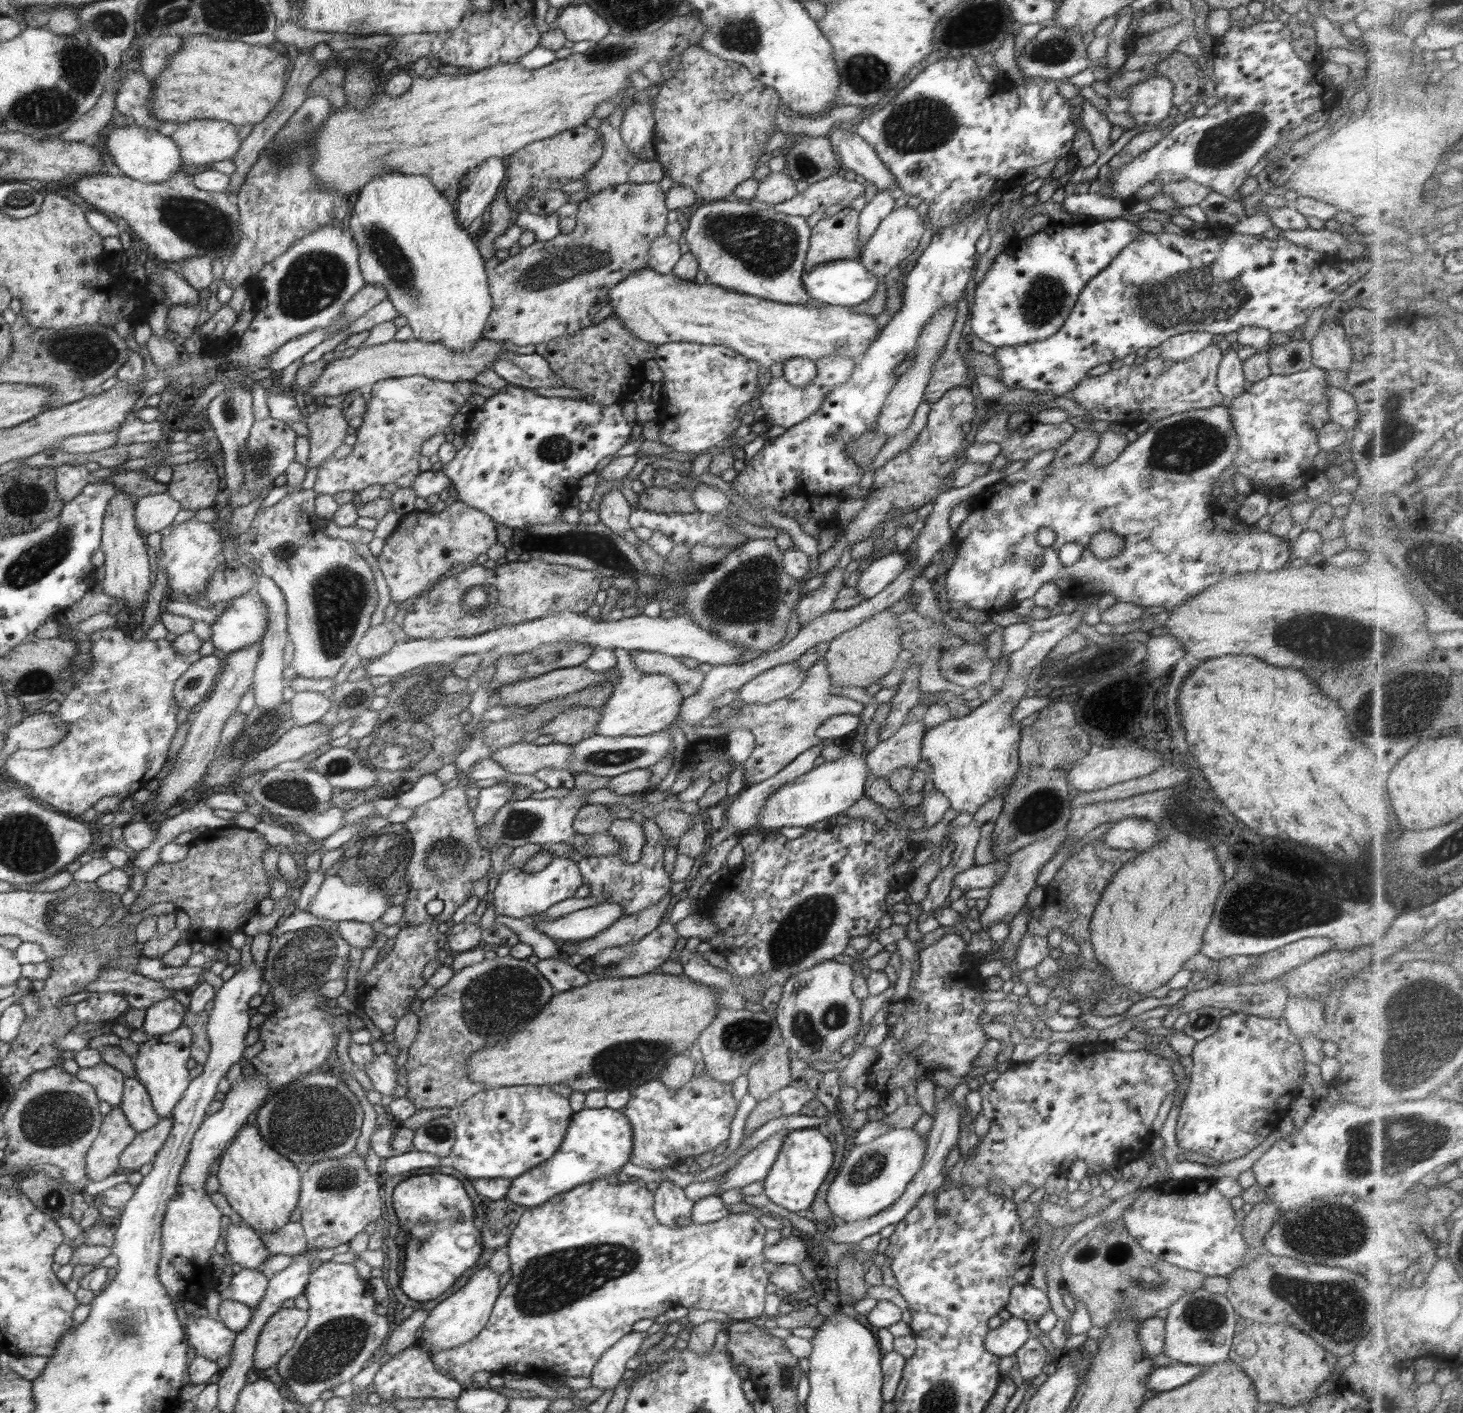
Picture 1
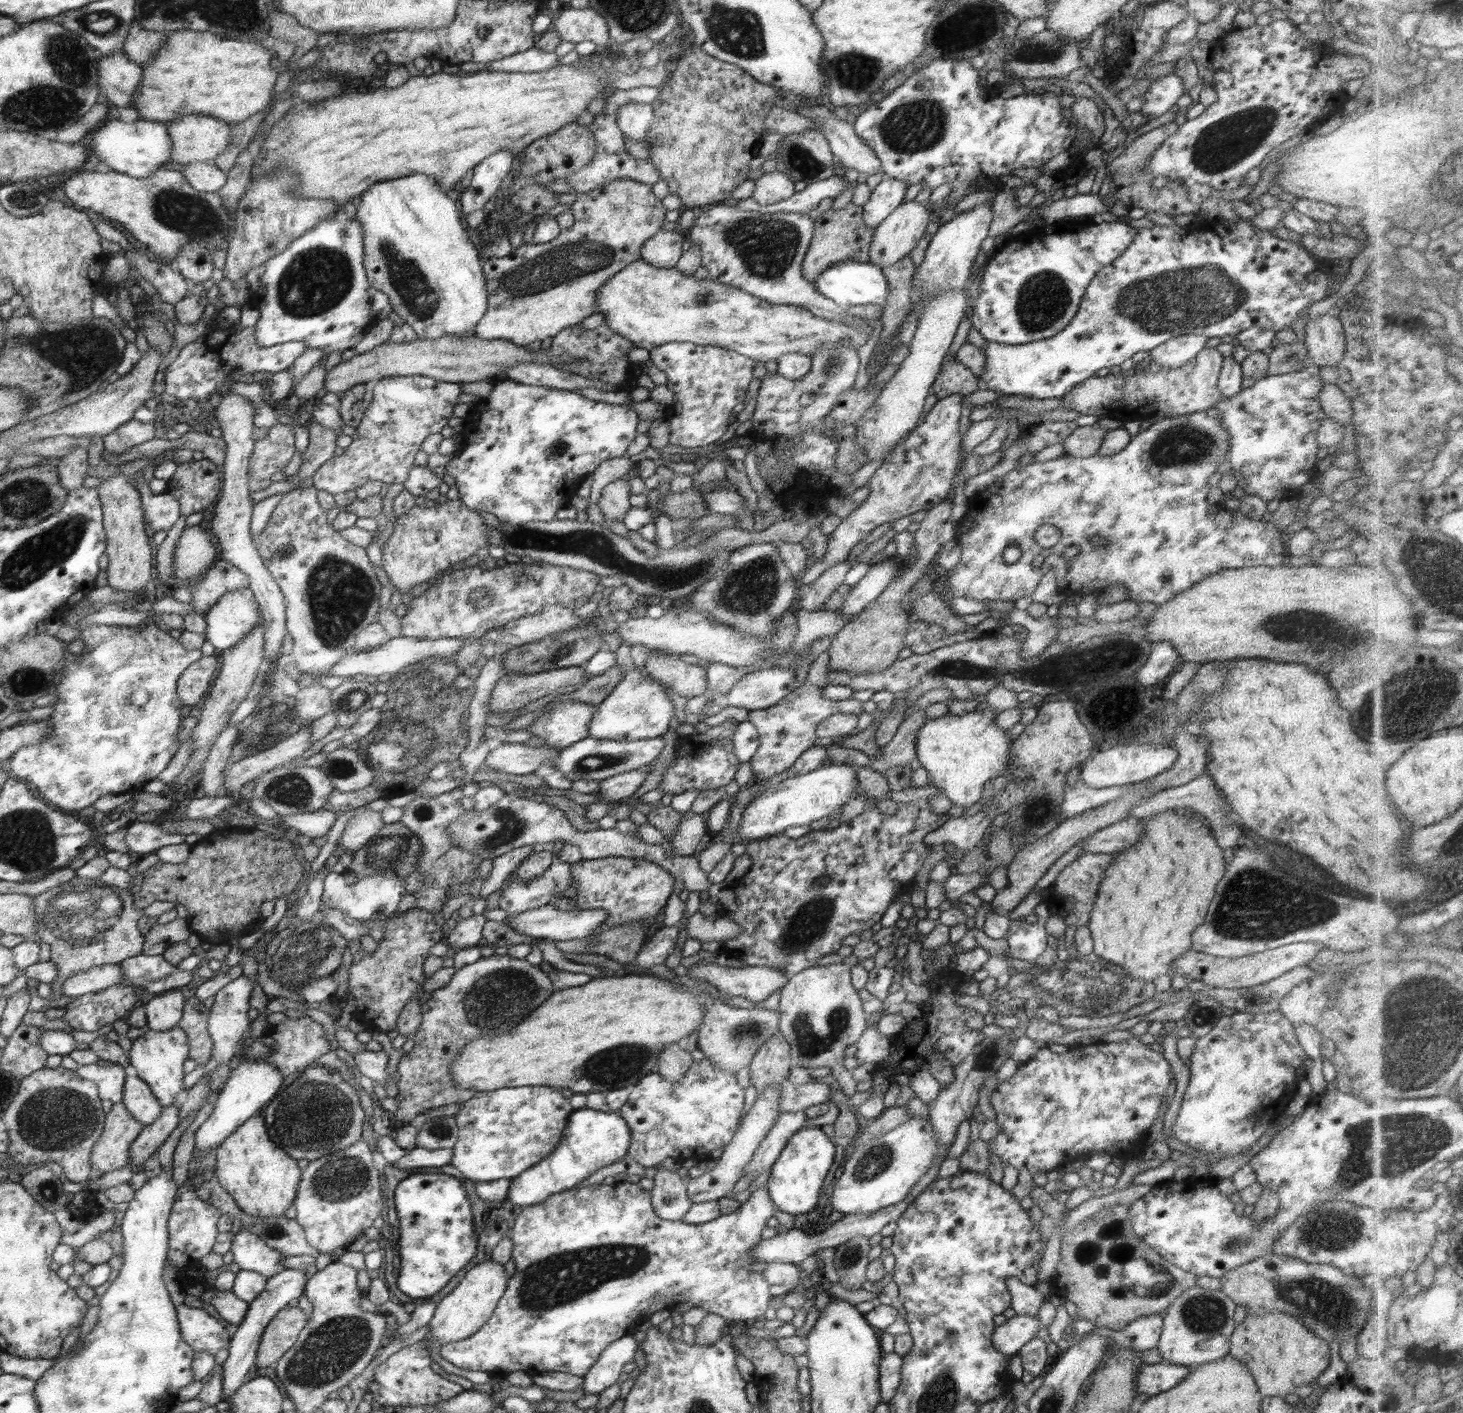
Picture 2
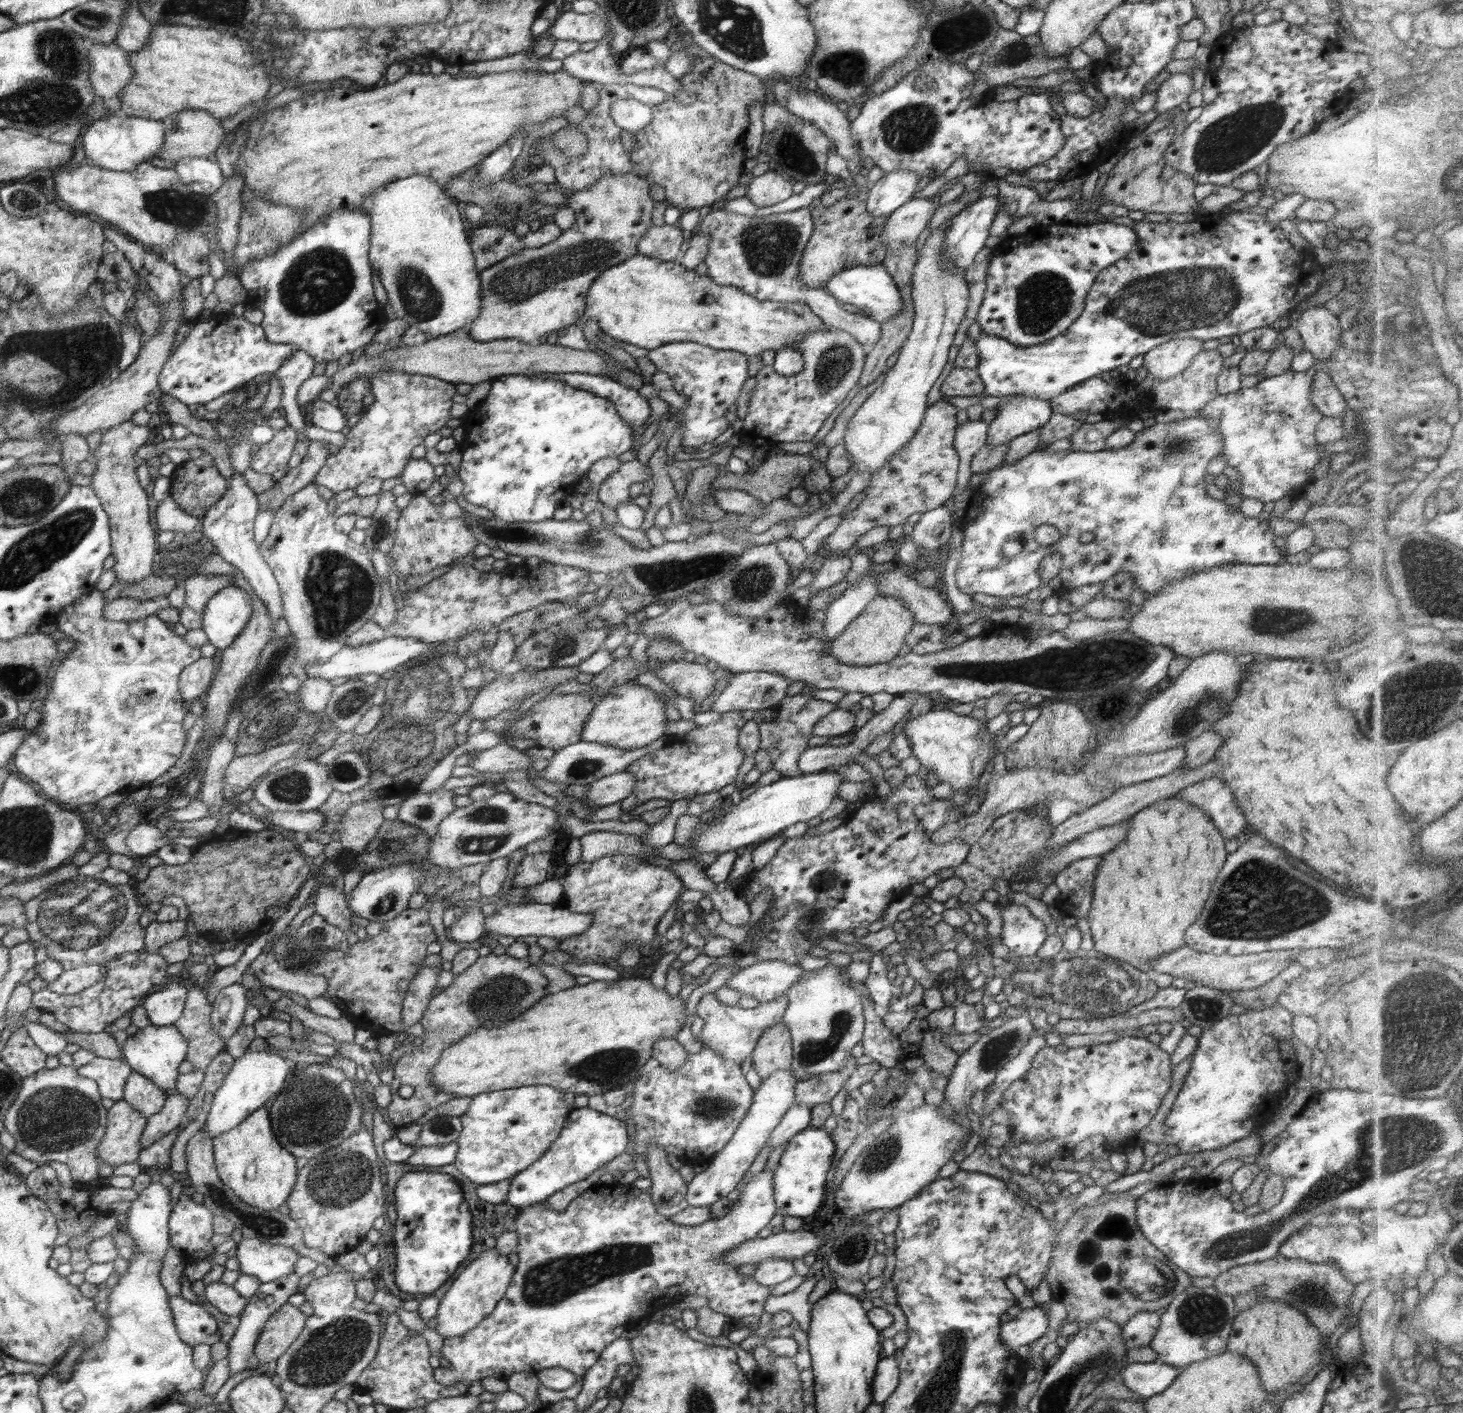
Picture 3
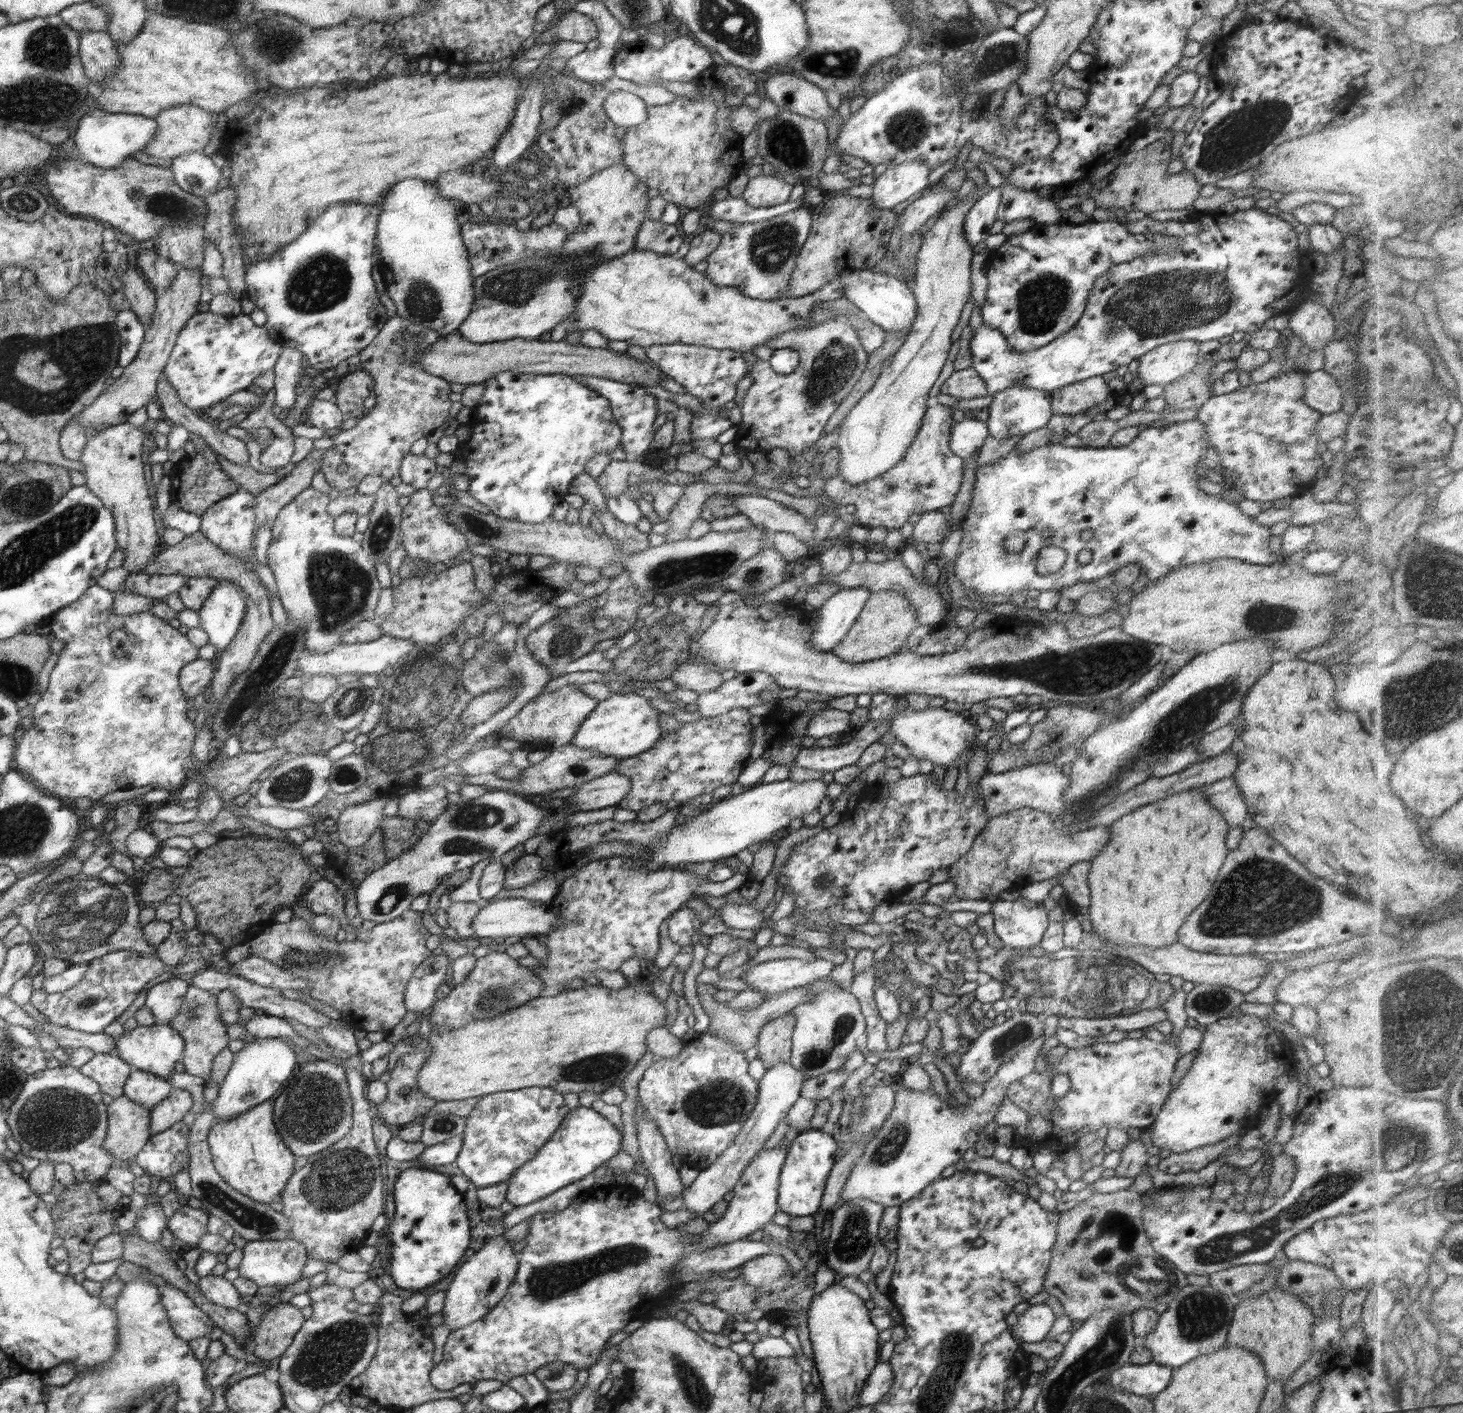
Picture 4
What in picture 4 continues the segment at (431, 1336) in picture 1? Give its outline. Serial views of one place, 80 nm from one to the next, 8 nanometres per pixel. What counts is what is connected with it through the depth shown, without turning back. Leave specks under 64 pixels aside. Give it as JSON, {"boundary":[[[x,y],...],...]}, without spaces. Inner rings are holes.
{"boundary":[[[505,1236],[493,1238],[486,1246],[477,1250],[458,1268],[454,1278],[445,1290],[446,1298],[442,1307],[443,1325],[452,1330],[465,1328],[473,1322],[481,1320],[485,1314],[493,1310],[505,1294],[509,1292],[517,1274],[518,1253],[512,1250],[514,1244]]]}

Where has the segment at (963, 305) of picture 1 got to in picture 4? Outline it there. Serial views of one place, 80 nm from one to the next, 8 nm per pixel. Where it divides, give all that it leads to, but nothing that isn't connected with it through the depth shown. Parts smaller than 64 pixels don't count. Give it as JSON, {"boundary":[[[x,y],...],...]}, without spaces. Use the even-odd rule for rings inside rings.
{"boundary":[[[972,367],[955,370],[941,386],[941,393],[964,400],[988,395],[986,383]]]}

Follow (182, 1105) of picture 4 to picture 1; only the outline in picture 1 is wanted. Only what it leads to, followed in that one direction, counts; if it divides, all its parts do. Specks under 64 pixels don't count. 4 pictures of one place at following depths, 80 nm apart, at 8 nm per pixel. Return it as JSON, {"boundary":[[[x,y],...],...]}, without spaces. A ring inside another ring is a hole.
{"boundary":[[[172,1117],[161,1118],[156,1126],[137,1134],[129,1148],[120,1156],[120,1171],[128,1174],[152,1162],[162,1145],[167,1141],[173,1125]]]}

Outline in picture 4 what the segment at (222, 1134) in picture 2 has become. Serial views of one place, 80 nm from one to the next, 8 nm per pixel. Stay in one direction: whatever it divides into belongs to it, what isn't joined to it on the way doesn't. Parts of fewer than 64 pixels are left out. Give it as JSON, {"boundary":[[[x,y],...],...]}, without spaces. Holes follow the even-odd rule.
{"boundary":[[[286,1037],[256,1038],[234,1054],[228,1075],[220,1085],[218,1097],[213,1101],[215,1122],[241,1116],[280,1092],[284,1082],[293,1076],[300,1065],[296,1060],[299,1048],[290,1047],[285,1039]]]}

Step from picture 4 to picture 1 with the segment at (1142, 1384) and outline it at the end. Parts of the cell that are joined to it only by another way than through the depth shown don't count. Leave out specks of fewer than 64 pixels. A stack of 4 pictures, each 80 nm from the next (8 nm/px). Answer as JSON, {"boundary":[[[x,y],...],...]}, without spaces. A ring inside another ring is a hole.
{"boundary":[[[1172,1363],[1166,1367],[1155,1366],[1149,1376],[1147,1387],[1149,1390],[1166,1392],[1184,1386],[1187,1382],[1192,1382],[1204,1370],[1210,1366],[1185,1365],[1182,1363]]]}

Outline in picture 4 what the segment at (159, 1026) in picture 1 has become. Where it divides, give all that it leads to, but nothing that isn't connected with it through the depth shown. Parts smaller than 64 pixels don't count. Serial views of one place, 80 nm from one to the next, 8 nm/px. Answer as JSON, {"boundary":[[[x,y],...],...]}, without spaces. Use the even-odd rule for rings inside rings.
{"boundary":[[[177,976],[148,990],[145,1006],[152,1011],[157,1024],[169,1025],[178,1015],[189,986],[187,977]]]}

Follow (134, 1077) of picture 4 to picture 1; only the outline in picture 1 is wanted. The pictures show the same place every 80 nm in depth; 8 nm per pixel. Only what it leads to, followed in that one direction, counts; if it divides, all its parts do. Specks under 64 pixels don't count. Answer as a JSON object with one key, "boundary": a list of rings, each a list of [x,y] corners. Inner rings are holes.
{"boundary":[[[125,1078],[124,1100],[119,1107],[138,1133],[150,1130],[161,1120],[150,1099],[148,1088],[138,1078]]]}

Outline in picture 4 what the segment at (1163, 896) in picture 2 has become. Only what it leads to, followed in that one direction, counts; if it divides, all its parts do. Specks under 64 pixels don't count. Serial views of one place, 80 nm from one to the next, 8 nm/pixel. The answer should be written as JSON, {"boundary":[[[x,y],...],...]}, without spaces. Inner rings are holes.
{"boundary":[[[1201,787],[1192,788],[1190,790],[1184,790],[1167,796],[1166,798],[1159,798],[1154,802],[1149,802],[1140,808],[1134,809],[1134,812],[1129,812],[1126,816],[1120,817],[1114,824],[1108,826],[1111,835],[1109,838],[1109,844],[1101,850],[1098,856],[1095,856],[1091,860],[1088,884],[1091,890],[1091,903],[1089,906],[1088,916],[1091,920],[1093,930],[1095,930],[1100,939],[1104,940],[1104,943],[1108,945],[1120,945],[1120,947],[1138,947],[1142,945],[1144,947],[1151,947],[1152,949],[1158,949],[1160,947],[1170,947],[1174,943],[1178,943],[1178,929],[1181,927],[1188,916],[1193,914],[1194,910],[1206,900],[1212,885],[1214,884],[1214,878],[1219,875],[1220,868],[1226,860],[1229,849],[1226,847],[1225,838],[1230,828],[1228,828],[1227,822],[1220,814],[1219,810],[1216,810],[1209,802],[1203,797],[1201,793]]]}

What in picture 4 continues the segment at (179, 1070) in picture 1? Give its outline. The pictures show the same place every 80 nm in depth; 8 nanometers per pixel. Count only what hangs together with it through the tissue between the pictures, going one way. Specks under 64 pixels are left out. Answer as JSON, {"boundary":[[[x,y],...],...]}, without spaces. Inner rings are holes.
{"boundary":[[[166,1024],[138,1025],[135,1030],[116,1038],[116,1052],[120,1058],[125,1059],[131,1067],[150,1072],[164,1081],[170,1081],[172,1073],[178,1072],[178,1066],[182,1066],[186,1047],[182,1034]]]}

